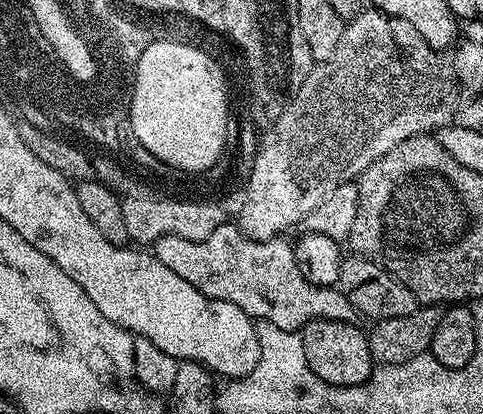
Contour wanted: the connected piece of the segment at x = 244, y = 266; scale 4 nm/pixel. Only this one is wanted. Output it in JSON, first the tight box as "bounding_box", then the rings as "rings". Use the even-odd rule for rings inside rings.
{"bounding_box":[153,223,357,333],"rings":[[[232,223],[217,227],[209,239],[194,241],[193,239],[181,239],[181,235],[165,235],[153,242],[153,256],[169,271],[181,275],[185,283],[193,283],[197,291],[201,291],[206,297],[212,297],[225,303],[233,303],[241,307],[241,311],[248,313],[252,319],[262,319],[273,323],[273,327],[281,327],[290,333],[301,331],[310,321],[317,319],[329,319],[330,321],[354,322],[357,314],[353,303],[344,295],[338,287],[321,287],[309,283],[305,275],[297,268],[295,258],[295,246],[282,236],[270,237],[264,241],[249,239],[239,230],[238,224]]]}

